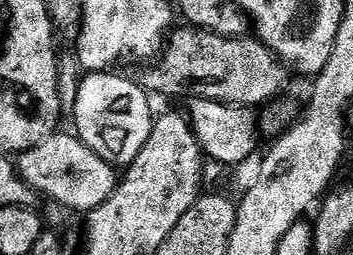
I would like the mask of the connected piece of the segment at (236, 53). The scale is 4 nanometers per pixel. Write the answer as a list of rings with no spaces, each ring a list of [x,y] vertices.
[[[178,27],[168,37],[157,62],[161,64],[142,67],[145,69],[135,76],[136,83],[140,84],[146,93],[207,98],[238,106],[264,106],[284,93],[281,91],[285,88],[286,65],[260,40],[227,38],[214,32],[206,32],[203,28],[184,27]]]

